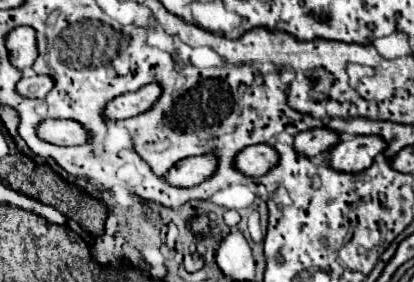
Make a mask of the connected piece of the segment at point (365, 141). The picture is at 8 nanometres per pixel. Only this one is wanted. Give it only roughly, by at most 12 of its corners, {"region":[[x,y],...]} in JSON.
{"region":[[381,136],[341,140],[329,164],[343,172],[363,172],[385,152]]}

